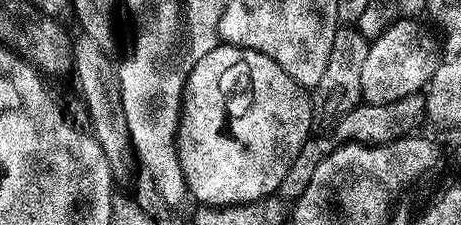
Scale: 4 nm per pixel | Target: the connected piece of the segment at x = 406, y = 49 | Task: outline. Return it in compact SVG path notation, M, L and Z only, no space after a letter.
M403 19L393 23L374 39L368 47L363 65L361 66L361 76L359 77L358 93L361 92L360 99L368 106L380 106L381 104L393 103L397 99L412 97L420 93L431 81L433 72L441 61L439 46L436 39L423 28L419 28L420 23L414 19Z

